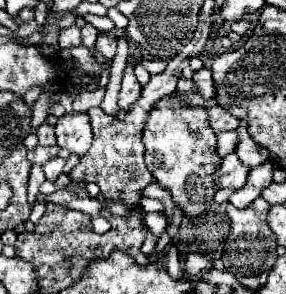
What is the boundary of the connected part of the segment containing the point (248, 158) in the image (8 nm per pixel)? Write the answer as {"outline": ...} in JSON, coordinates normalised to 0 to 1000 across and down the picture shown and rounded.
{"outline":[[[808,357],[794,378],[839,412],[839,425],[829,432],[836,480],[829,480],[822,527],[843,541],[843,554],[864,561],[871,575],[885,575],[885,568],[913,561],[920,548],[934,548],[934,514],[913,507],[906,493],[892,493],[892,480],[878,480],[878,459],[864,449],[860,378],[822,357]]]}

